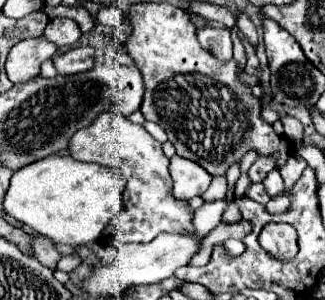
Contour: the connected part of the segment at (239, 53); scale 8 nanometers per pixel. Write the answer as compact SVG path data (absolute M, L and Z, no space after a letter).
M234 26L231 30L231 38L233 42L233 57L237 60L238 64L242 67L246 64L246 53L242 41L240 40L239 29Z

